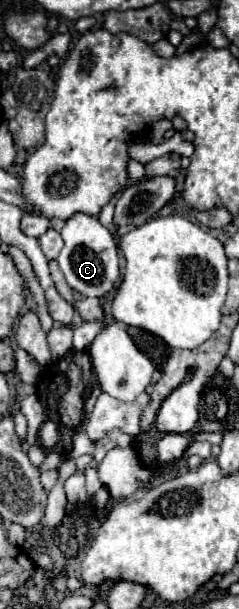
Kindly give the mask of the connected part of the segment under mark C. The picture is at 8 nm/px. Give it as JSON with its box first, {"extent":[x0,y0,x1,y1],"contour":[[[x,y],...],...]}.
{"extent":[58,213,120,297],"contour":[[[74,213],[66,221],[60,235],[64,239],[64,249],[58,255],[58,265],[68,285],[82,297],[106,295],[120,277],[120,261],[118,261],[118,251],[112,233],[96,217],[86,213]]]}

